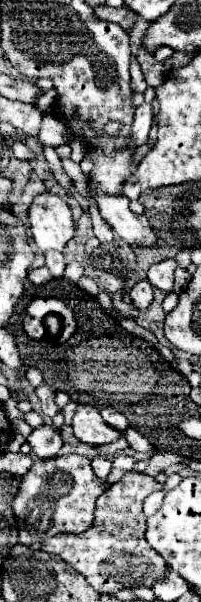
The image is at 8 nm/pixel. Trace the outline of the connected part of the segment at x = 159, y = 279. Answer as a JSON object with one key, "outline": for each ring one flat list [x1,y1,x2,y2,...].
{"outline":[[165,260,165,262,169,262,169,266,165,266,165,264,153,264,149,268,149,272,147,272,147,278,149,278,149,282,155,288,159,288,161,292,169,294,173,290,173,270,177,268,177,262,175,260]]}

